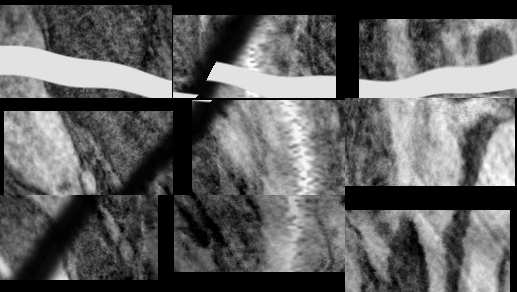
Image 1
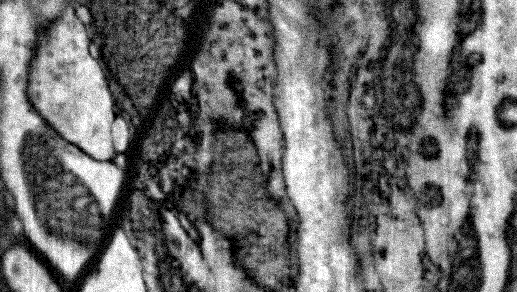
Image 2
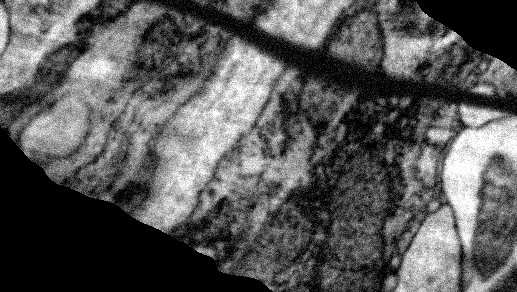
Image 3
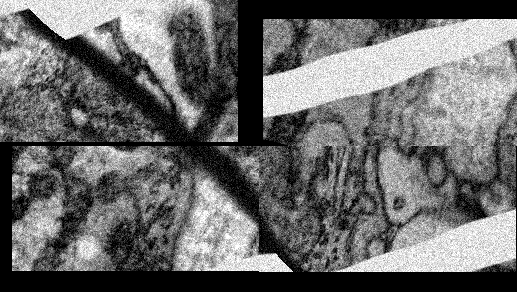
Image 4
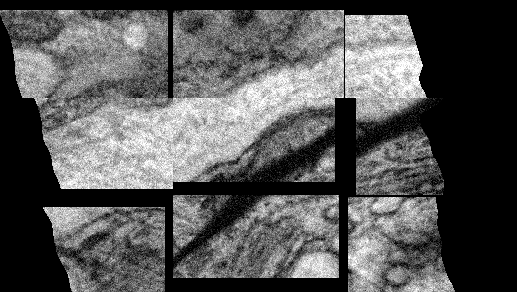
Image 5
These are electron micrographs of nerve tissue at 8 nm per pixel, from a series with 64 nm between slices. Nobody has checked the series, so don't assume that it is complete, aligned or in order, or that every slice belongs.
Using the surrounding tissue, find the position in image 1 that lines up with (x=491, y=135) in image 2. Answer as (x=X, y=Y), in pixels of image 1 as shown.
(x=439, y=108)

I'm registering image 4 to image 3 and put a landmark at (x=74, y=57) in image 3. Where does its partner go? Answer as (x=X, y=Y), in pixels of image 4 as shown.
(x=300, y=53)

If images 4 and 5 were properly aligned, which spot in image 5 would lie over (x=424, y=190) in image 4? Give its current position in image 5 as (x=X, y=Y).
(x=375, y=268)

